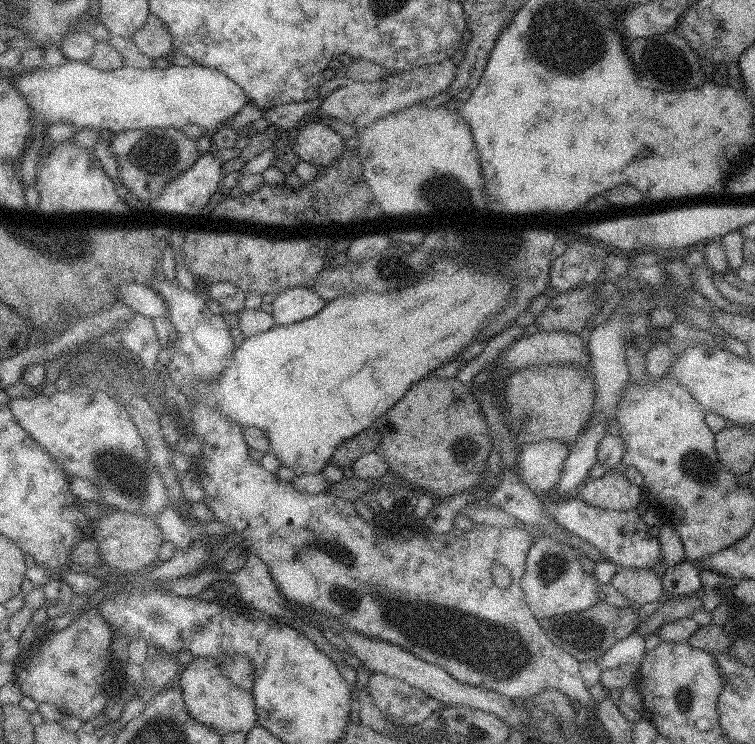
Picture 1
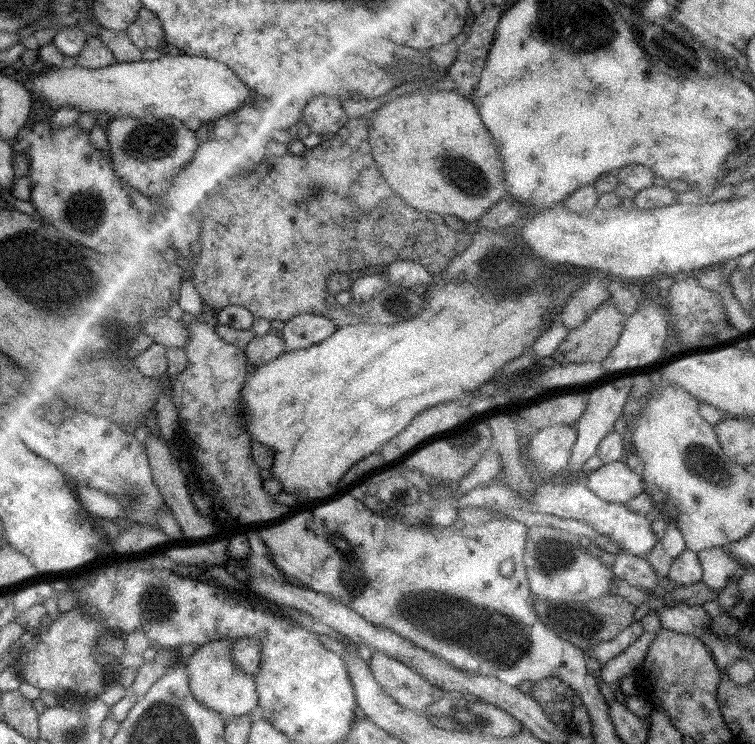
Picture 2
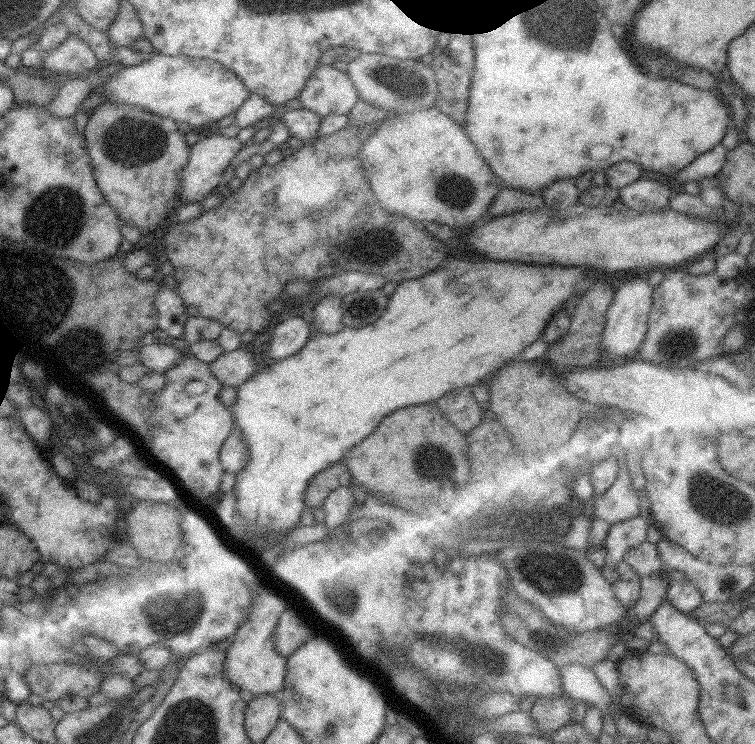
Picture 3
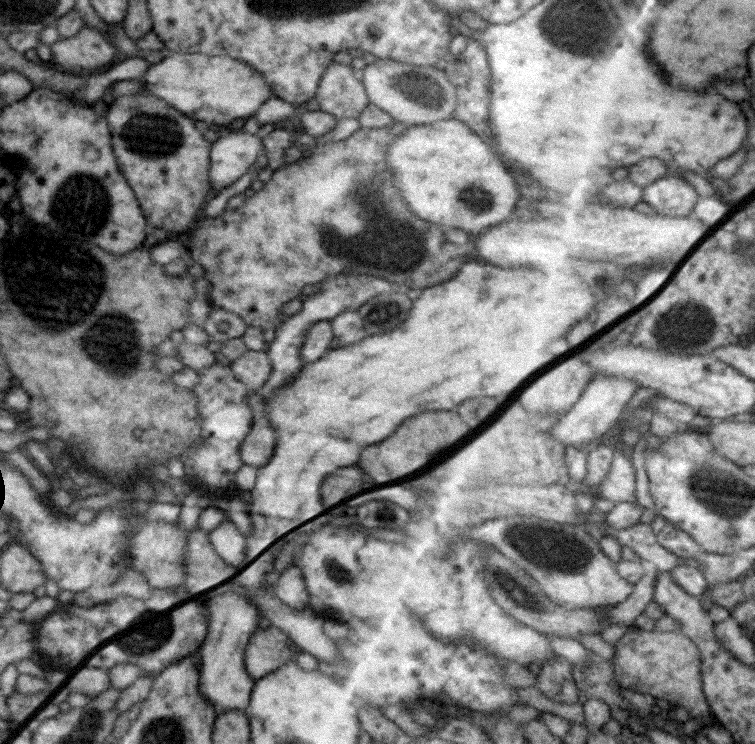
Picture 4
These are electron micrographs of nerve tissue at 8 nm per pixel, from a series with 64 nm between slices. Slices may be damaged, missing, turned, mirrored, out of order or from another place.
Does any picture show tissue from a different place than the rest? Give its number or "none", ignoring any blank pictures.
none

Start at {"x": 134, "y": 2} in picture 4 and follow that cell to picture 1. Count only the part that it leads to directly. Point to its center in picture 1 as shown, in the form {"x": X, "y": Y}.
{"x": 155, "y": 41}

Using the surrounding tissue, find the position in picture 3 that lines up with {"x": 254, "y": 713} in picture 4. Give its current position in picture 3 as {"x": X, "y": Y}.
{"x": 288, "y": 689}

